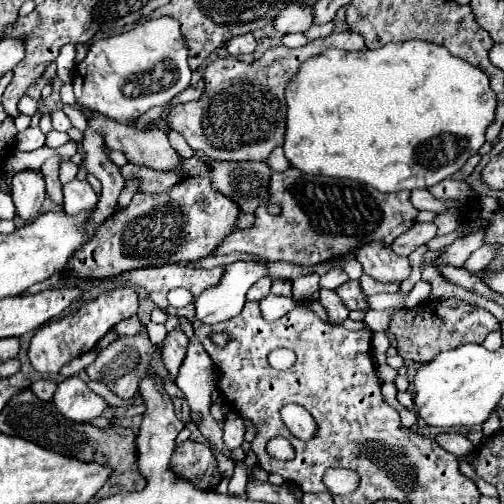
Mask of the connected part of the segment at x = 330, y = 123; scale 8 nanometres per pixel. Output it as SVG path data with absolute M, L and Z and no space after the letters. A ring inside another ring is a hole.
M409 40L401 44L385 44L377 50L361 50L361 52L347 52L329 48L301 64L297 74L289 80L289 86L285 86L285 98L287 98L287 126L283 136L283 150L289 164L305 174L311 176L329 176L329 178L349 178L363 184L373 186L379 192L399 192L399 190L415 190L415 188L429 188L437 182L451 178L463 162L477 154L477 150L485 144L485 130L495 118L495 106L497 96L489 86L489 76L467 64L465 60L459 60L447 52L445 46L437 46L423 40Z

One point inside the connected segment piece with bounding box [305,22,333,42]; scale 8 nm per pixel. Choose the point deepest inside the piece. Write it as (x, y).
(323, 31)

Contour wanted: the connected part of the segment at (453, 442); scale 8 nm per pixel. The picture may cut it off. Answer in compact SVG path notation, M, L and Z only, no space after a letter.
M439 434L435 440L437 440L437 444L439 444L441 448L445 448L445 450L451 452L451 454L455 454L457 458L461 458L461 456L465 456L469 450L473 450L471 440L465 438L465 436L461 436L461 434Z

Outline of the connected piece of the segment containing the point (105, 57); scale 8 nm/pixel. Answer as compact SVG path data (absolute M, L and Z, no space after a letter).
M169 16L147 20L129 32L99 40L91 46L87 58L73 74L75 96L83 106L127 124L153 106L169 104L179 92L189 88L191 70L187 56L189 48L177 20Z

